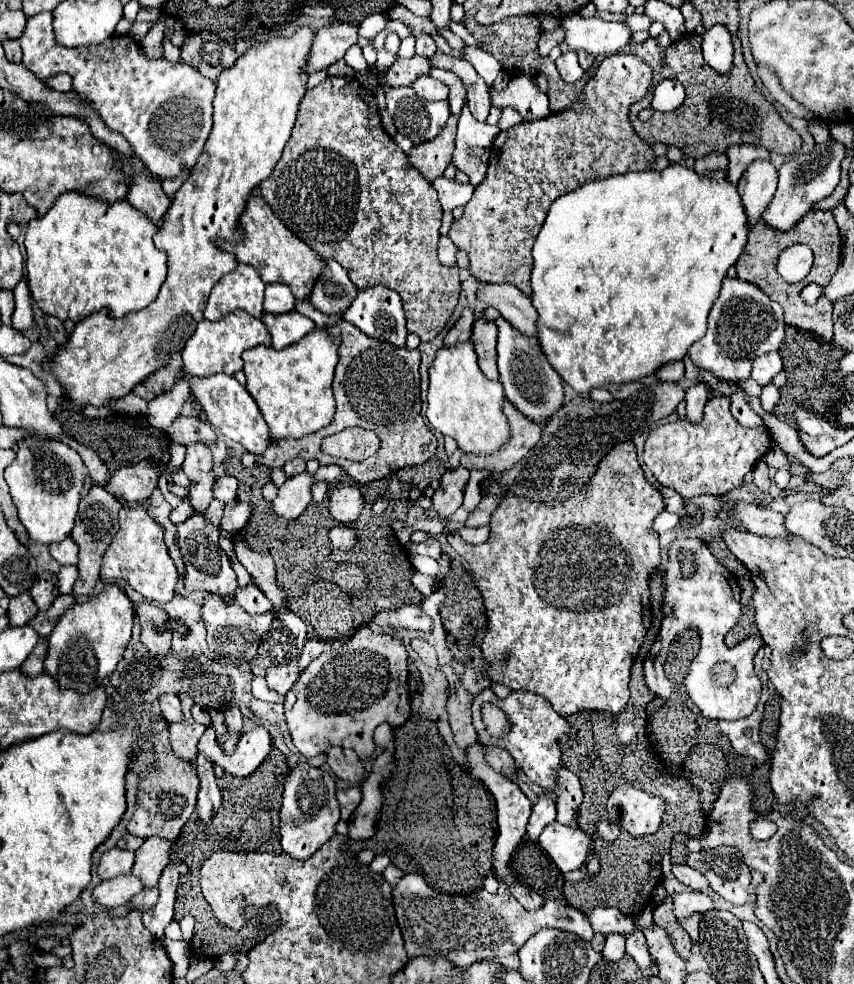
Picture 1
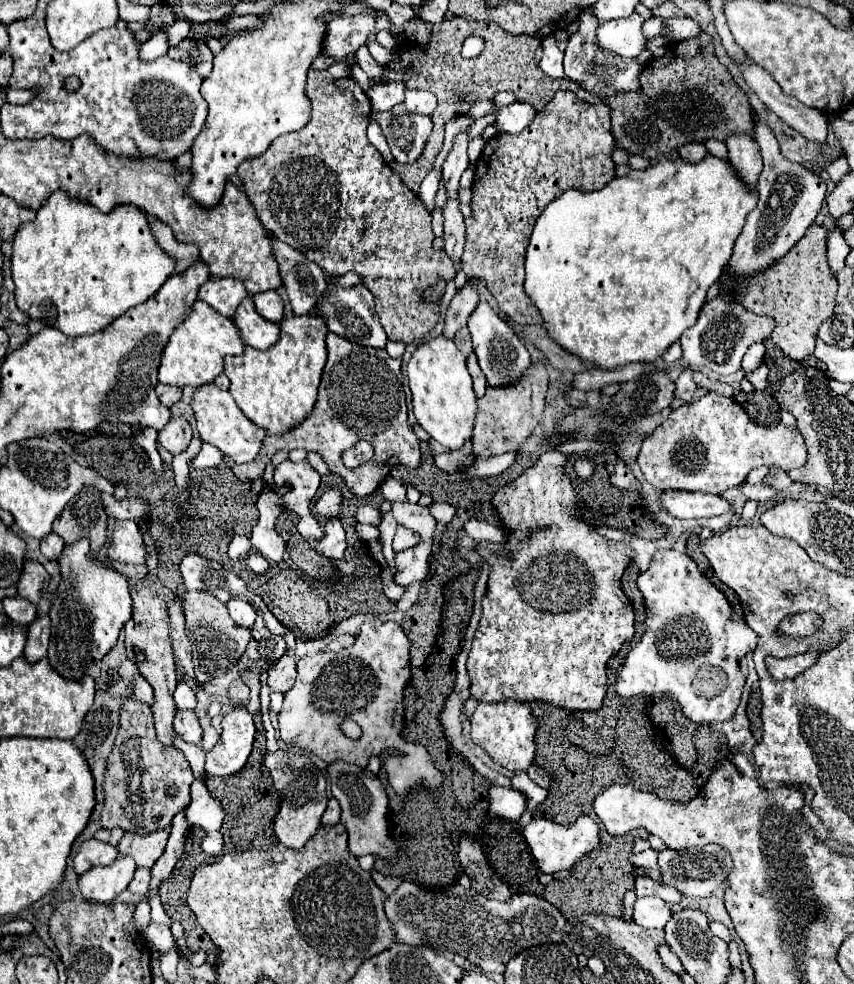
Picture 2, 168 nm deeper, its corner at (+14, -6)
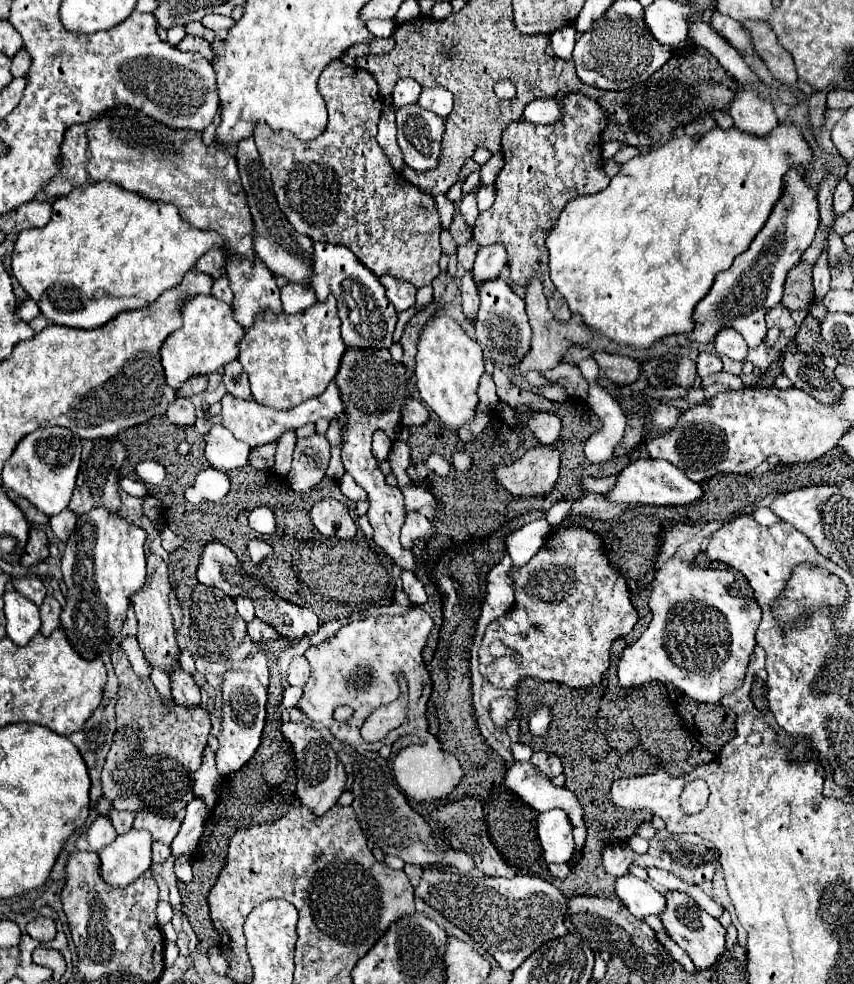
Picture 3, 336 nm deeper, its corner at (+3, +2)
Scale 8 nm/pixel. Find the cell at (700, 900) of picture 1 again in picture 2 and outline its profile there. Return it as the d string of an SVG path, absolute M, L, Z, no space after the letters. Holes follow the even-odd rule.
M638 898L634 902L632 922L642 928L658 928L662 930L666 926L666 920L670 920L670 906L660 898Z

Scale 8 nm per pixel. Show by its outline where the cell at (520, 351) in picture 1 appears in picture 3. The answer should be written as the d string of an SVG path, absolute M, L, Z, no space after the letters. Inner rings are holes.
M501 278L483 282L477 286L477 290L481 298L481 306L479 306L477 322L475 322L477 342L489 350L493 362L507 364L507 366L519 364L531 348L531 326L525 314L525 302Z

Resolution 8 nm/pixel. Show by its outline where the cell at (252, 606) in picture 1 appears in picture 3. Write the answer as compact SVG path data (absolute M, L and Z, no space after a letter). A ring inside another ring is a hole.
M237 596L235 598L235 604L237 604L237 612L239 616L245 620L245 622L251 622L255 618L255 606L249 598L243 598L243 596Z

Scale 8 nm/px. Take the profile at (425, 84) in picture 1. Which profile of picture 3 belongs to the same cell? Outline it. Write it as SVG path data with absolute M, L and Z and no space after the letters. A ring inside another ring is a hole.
M439 86L423 88L419 96L419 106L435 112L441 118L447 118L453 108L453 94L447 88L439 88Z

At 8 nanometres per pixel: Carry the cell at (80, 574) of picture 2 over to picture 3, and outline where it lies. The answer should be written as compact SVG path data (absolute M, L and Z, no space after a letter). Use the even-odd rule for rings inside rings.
M93 508L83 514L77 528L67 540L61 570L67 584L65 606L61 612L61 628L71 646L85 658L95 660L107 650L111 640L121 632L131 598L145 582L145 530L125 522L119 514Z

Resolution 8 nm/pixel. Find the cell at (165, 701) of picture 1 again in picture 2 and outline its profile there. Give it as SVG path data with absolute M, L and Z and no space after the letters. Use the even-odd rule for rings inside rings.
M134 676L134 698L142 700L148 706L152 706L152 702L154 702L154 692L142 676Z

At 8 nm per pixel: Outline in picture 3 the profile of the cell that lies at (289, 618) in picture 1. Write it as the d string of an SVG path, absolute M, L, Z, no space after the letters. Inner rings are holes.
M301 656L301 658L293 658L293 662L289 664L289 674L287 674L287 682L291 686L299 686L303 688L305 682L309 678L309 664L307 660Z

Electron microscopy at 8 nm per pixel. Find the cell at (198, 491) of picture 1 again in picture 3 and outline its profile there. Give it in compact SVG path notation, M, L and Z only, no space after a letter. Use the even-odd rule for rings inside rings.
M177 398L173 404L169 404L167 408L167 418L183 428L183 430L189 430L195 426L195 420L197 420L197 414L195 414L195 406L189 402L189 398Z

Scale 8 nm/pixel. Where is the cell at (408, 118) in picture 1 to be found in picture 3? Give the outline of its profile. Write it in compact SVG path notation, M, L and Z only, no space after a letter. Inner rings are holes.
M407 104L405 108L393 110L397 118L397 142L403 150L405 164L419 172L435 168L441 154L445 120L423 110L419 104Z

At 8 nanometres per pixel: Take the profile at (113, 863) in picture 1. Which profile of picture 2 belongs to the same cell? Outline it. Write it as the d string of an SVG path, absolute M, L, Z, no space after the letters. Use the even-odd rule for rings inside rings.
M90 838L90 840L82 842L82 846L78 848L78 852L74 856L74 870L76 870L76 874L82 874L92 866L106 866L106 864L114 862L116 856L118 856L118 850L114 846L100 842L96 838Z

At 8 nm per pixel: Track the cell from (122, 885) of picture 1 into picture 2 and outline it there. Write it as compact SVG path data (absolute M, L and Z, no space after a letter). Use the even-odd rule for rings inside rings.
M118 856L108 866L96 866L84 872L78 878L80 894L90 902L110 904L116 900L118 894L122 894L136 870L136 862L132 856Z

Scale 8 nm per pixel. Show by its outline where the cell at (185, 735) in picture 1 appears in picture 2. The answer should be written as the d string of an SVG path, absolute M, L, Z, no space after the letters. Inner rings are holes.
M140 580L130 592L132 592L132 600L134 600L134 614L124 626L126 654L138 666L140 674L148 680L148 684L154 688L152 712L154 712L156 734L162 744L170 746L172 744L172 720L174 720L174 712L176 712L172 694L178 684L178 678L176 678L176 664L174 664L174 654L172 654L168 608L166 608L166 602L158 594L154 594L148 584L144 584L144 580Z

